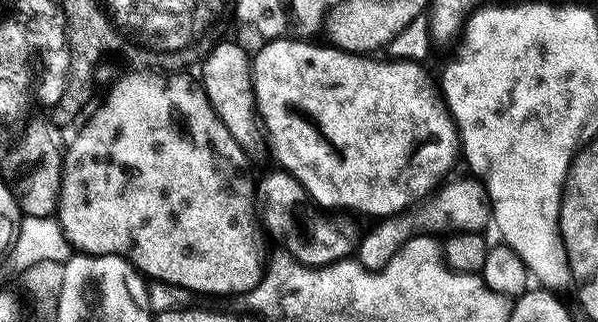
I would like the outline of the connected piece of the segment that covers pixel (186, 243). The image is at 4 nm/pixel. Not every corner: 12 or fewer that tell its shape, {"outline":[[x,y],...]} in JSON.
{"outline":[[126,71],[56,220],[191,294],[268,249],[246,152],[186,73]]}

